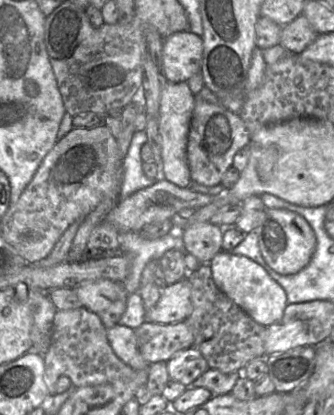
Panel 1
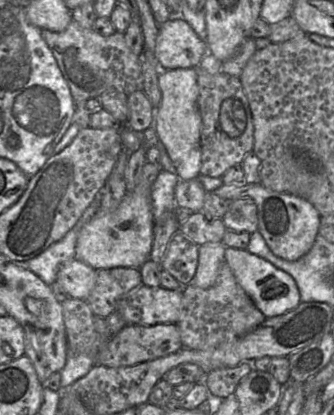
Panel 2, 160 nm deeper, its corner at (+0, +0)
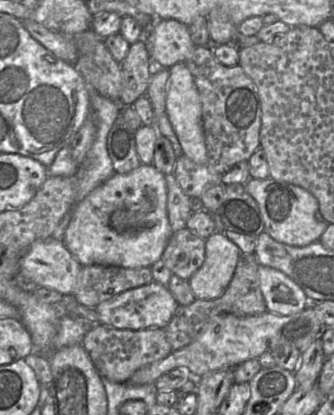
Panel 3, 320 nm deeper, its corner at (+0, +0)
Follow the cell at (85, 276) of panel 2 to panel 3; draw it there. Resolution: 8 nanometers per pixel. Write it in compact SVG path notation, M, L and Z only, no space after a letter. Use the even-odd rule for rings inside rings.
M52 237L34 243L19 264L19 273L38 288L73 295L82 265L64 243Z

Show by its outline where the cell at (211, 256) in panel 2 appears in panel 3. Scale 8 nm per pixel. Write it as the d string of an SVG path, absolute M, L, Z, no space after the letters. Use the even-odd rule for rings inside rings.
M215 232L205 242L205 261L188 280L196 299L213 300L224 294L233 278L240 249L223 233Z

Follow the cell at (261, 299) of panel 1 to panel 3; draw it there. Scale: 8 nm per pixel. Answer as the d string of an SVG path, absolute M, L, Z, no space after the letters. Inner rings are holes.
M260 265L258 277L267 311L289 316L301 312L309 304L302 288L283 272Z

